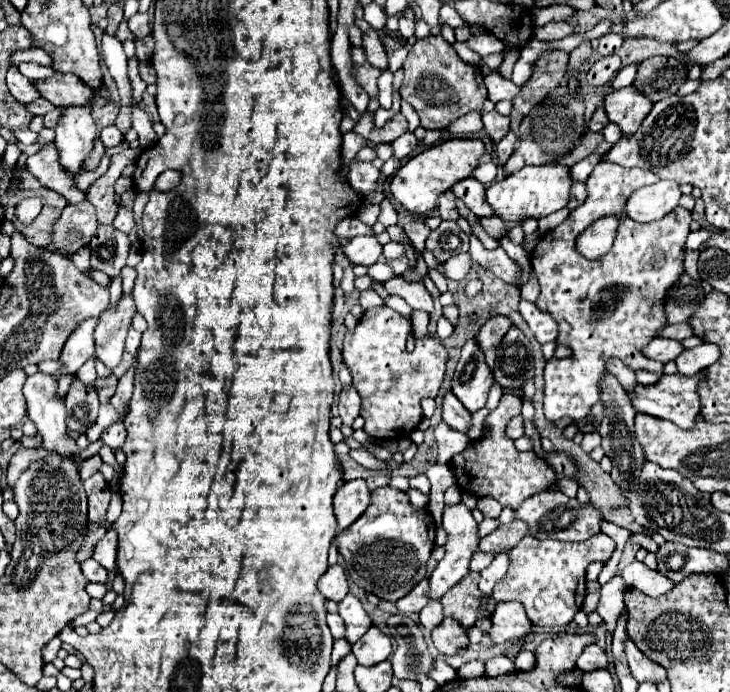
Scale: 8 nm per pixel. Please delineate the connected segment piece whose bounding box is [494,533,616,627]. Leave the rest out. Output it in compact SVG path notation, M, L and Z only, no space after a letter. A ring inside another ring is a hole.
M526 535L510 553L510 567L494 587L496 601L520 601L530 621L538 627L564 627L582 607L586 595L586 567L594 561L606 563L616 549L608 535L594 535L584 543L566 543L554 539L534 539Z

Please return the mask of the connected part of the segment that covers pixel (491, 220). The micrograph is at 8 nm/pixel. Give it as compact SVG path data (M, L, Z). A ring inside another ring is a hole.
M490 215L490 217L486 217L486 219L480 219L480 225L486 229L486 233L490 235L490 237L500 237L500 233L504 231L504 221L500 219L500 217L496 217L496 215Z

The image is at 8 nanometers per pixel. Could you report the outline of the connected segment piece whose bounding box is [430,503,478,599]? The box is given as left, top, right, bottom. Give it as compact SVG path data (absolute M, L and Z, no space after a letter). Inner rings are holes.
M458 503L454 507L444 509L444 531L446 531L446 555L434 569L430 577L430 599L440 599L454 583L458 583L466 573L470 565L470 557L478 549L478 523L474 521L470 509L464 503Z

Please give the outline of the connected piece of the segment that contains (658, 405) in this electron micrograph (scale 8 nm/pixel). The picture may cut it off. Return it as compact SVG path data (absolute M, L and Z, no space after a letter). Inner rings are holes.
M674 373L674 375L662 375L658 379L658 383L654 383L654 385L644 387L644 385L636 383L632 407L636 409L636 413L652 415L652 417L658 417L658 419L668 419L682 429L690 429L690 427L694 427L694 419L698 417L698 411L700 411L700 401L698 401L698 395L696 395L696 387L698 387L700 379L702 379L702 373L698 373L694 377Z

